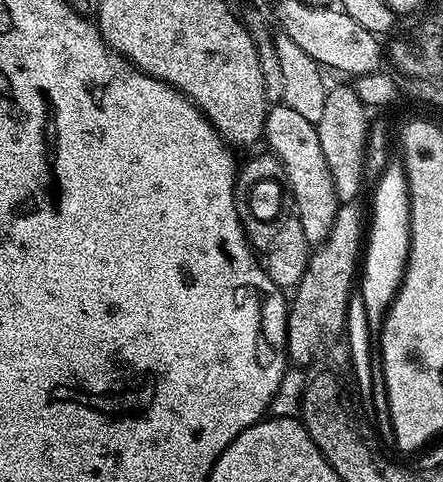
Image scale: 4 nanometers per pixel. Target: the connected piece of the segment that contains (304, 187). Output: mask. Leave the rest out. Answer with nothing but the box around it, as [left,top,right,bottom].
[263,103,339,246]

